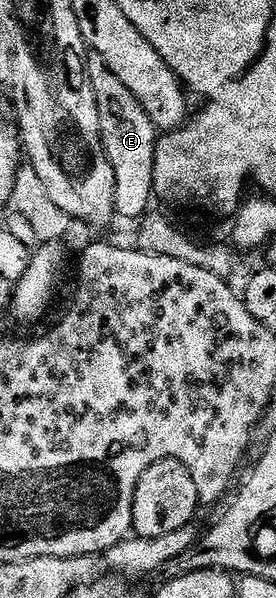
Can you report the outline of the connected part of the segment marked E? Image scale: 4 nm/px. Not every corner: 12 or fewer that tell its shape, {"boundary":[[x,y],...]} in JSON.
{"boundary":[[89,52],[88,82],[114,169],[114,203],[139,219],[154,201],[158,132],[145,106]]}

